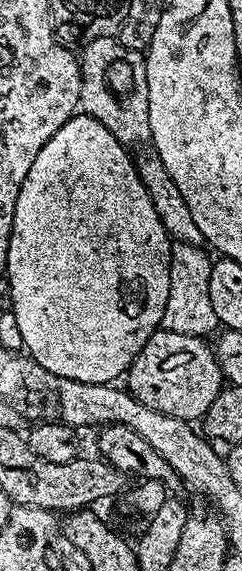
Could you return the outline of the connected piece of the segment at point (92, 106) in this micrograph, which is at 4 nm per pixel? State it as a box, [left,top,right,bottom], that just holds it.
[79,36,151,146]

